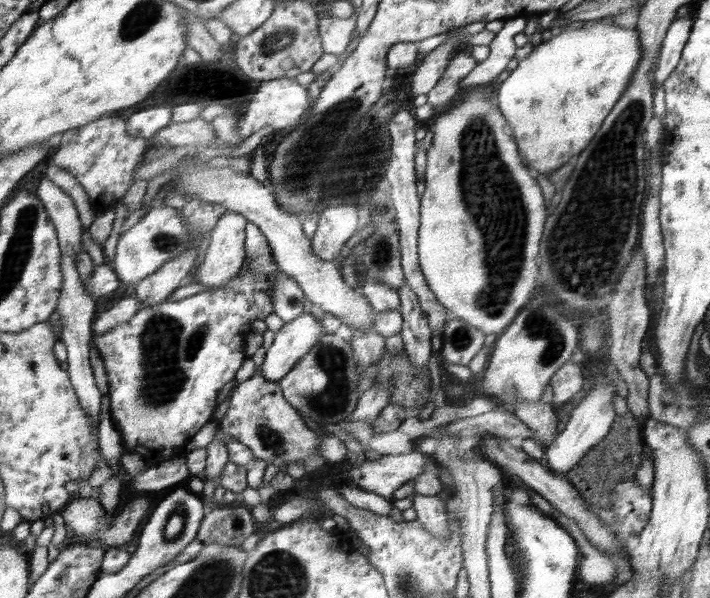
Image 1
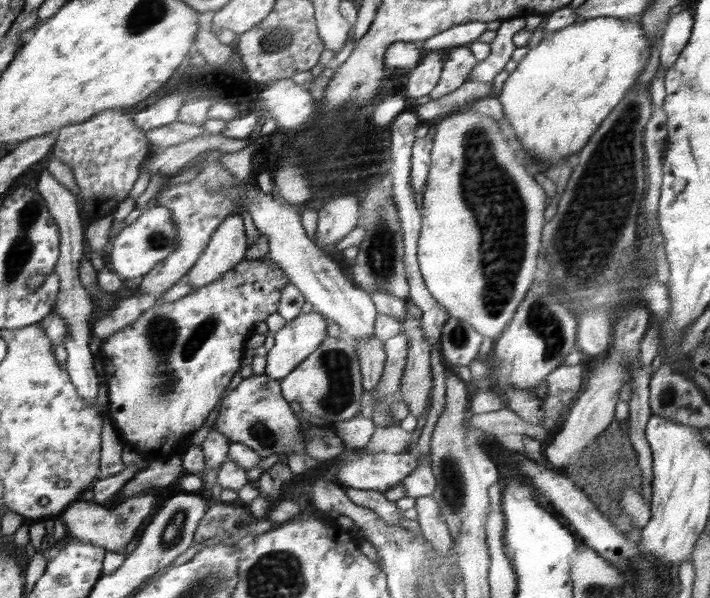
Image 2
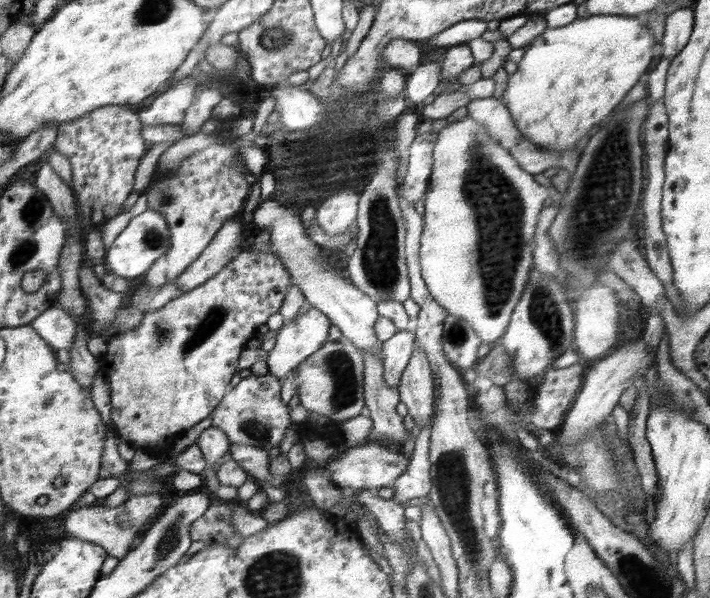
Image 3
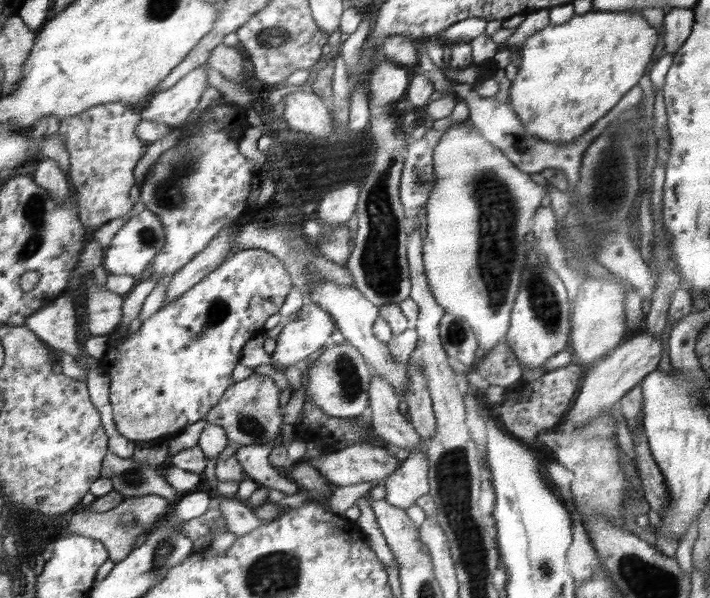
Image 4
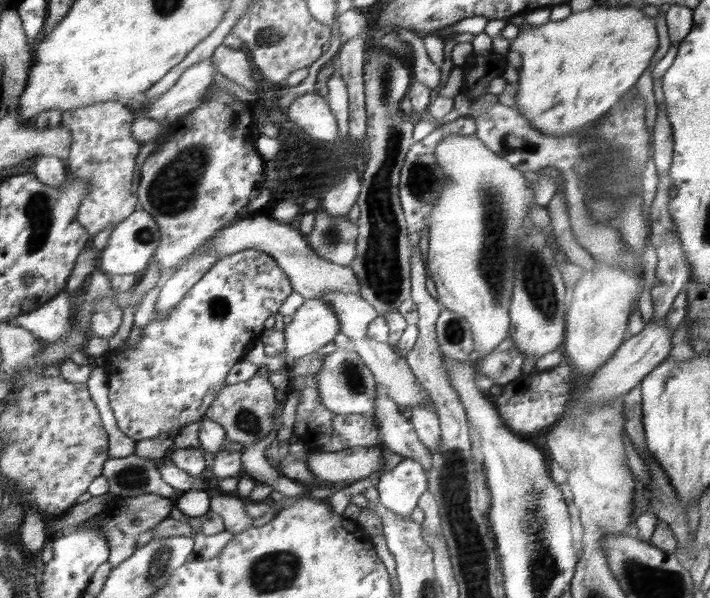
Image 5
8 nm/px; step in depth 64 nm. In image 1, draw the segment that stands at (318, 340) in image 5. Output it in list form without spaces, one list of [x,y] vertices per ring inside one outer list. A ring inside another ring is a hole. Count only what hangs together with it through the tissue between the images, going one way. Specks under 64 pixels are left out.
[[[303,312],[293,321],[285,322],[275,332],[272,345],[266,350],[259,374],[269,381],[279,381],[308,355],[323,336],[322,323],[310,312]]]

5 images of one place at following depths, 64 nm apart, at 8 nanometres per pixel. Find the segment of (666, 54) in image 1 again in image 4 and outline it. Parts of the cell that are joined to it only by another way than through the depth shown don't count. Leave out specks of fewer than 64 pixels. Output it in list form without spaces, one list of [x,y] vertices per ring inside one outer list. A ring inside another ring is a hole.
[[[674,7],[666,14],[663,22],[663,26],[665,26],[664,52],[674,54],[684,45],[684,41],[692,30],[693,22],[692,8]]]

